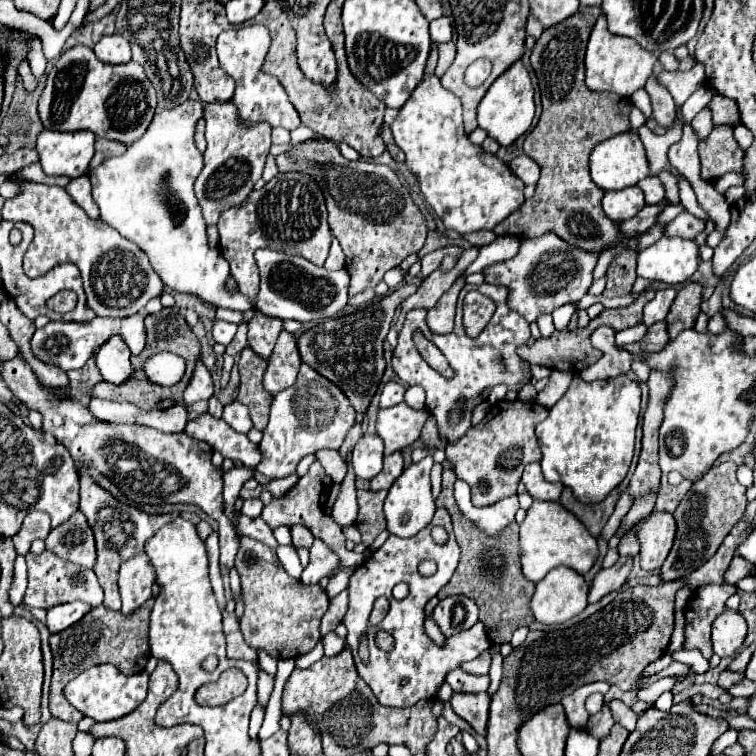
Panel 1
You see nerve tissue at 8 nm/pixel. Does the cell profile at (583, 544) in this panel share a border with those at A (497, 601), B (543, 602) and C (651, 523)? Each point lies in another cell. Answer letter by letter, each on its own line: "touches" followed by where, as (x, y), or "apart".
A: touches (520, 558)
B: touches (556, 567)
C: apart

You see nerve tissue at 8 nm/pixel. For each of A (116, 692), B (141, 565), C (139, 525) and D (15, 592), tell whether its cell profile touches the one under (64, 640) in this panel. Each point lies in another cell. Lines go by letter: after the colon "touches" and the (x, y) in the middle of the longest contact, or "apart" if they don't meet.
A: touches (86, 669)
B: touches (136, 609)
C: touches (110, 609)
D: apart

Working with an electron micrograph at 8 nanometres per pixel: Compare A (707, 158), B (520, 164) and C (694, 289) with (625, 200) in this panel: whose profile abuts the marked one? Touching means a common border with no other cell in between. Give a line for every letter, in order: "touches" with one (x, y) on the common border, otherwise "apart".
A: apart
B: apart
C: apart

